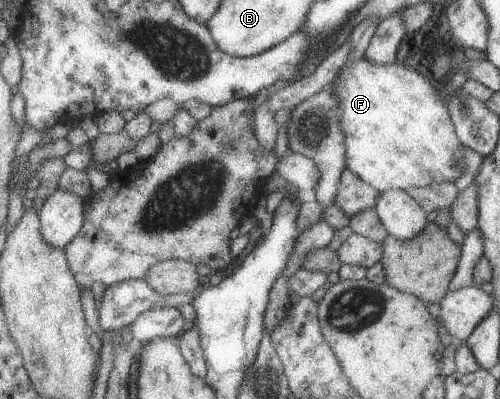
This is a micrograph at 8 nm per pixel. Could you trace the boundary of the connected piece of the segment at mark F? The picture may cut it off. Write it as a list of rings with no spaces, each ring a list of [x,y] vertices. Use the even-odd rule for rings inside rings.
[[[361,56],[358,61],[353,61],[350,65],[345,64],[345,66],[339,70],[338,75],[330,85],[332,93],[336,96],[336,101],[338,102],[335,112],[338,114],[340,127],[344,134],[346,168],[353,172],[353,174],[356,174],[357,178],[369,184],[369,186],[374,188],[378,193],[382,193],[387,189],[401,189],[402,191],[406,191],[412,187],[428,187],[435,182],[453,183],[462,175],[462,169],[464,168],[464,145],[462,145],[456,137],[454,126],[452,125],[448,110],[446,109],[446,104],[439,92],[433,89],[433,86],[429,84],[427,78],[417,73],[417,71],[411,68],[404,68],[402,64],[397,62],[378,65]]]

